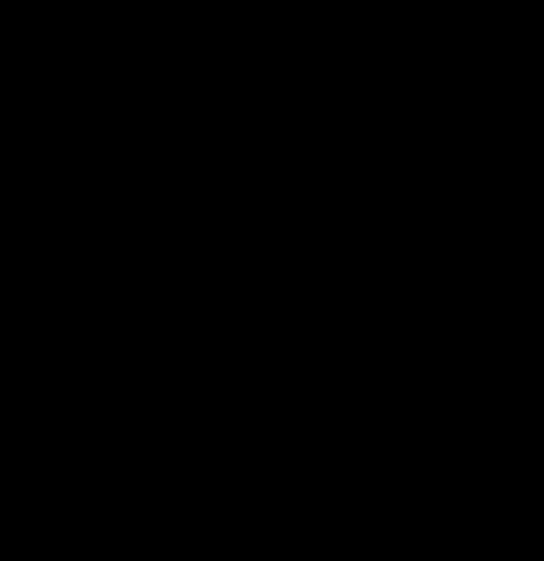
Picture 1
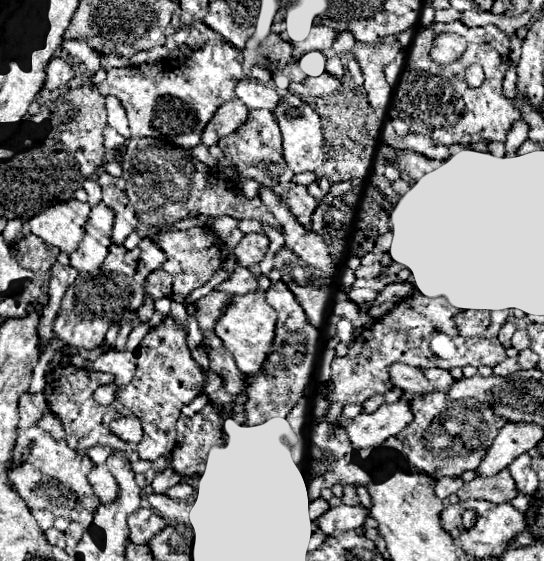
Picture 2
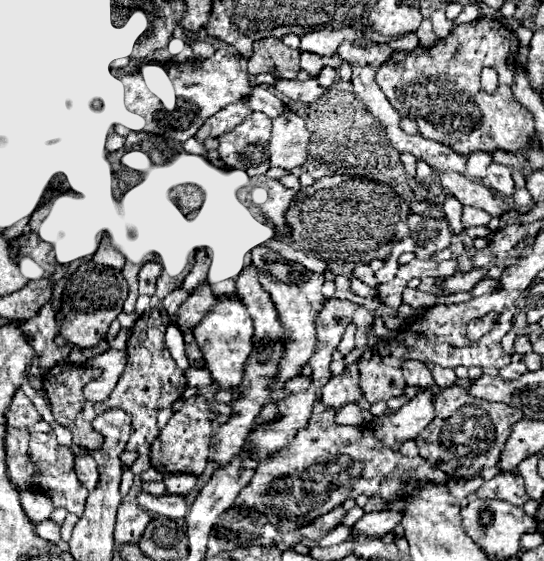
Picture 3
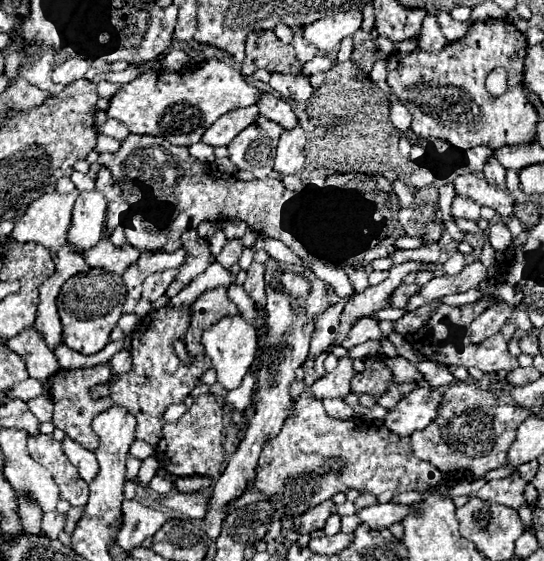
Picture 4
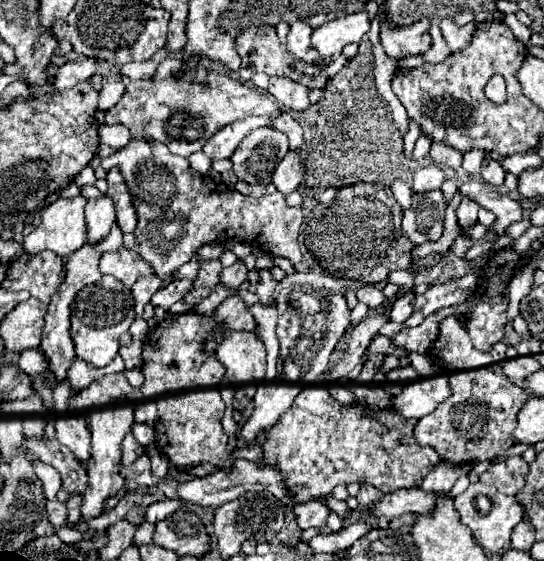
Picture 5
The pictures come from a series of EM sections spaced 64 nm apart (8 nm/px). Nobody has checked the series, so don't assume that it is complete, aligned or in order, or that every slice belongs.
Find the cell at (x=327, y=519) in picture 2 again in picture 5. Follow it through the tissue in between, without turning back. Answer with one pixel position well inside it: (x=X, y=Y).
(x=403, y=501)

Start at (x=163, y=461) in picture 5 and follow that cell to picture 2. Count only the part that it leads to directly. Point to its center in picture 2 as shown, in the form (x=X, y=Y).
(x=182, y=491)

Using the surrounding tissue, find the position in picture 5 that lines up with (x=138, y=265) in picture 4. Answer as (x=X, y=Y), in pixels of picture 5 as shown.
(x=147, y=276)

